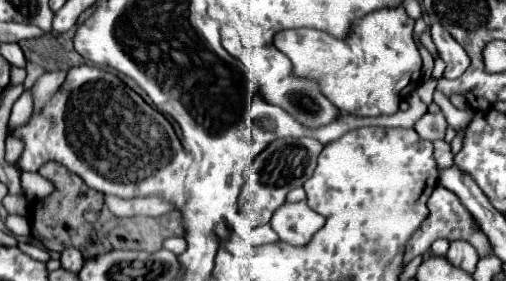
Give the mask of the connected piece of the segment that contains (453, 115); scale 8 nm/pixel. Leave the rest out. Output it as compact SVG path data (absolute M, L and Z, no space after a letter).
M438 96L438 98L436 98L436 104L440 106L442 114L446 116L448 125L452 126L457 132L464 130L469 125L470 120L472 120L472 116L474 116L472 108L468 107L465 110L458 110L458 108L454 108L454 106L450 104L450 100L448 100L446 96Z

